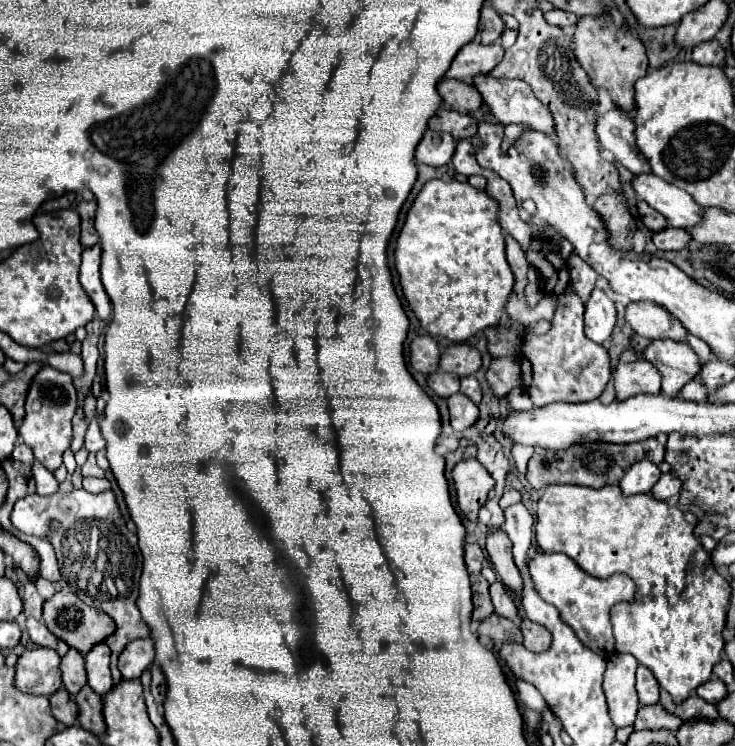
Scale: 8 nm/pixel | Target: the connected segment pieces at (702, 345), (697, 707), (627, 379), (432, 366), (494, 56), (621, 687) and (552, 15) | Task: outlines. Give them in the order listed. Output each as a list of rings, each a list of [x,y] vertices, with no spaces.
[[[688,334],[688,344],[690,344],[690,346],[692,346],[692,350],[700,356],[702,364],[710,360],[710,348],[708,348],[708,344],[706,344],[704,340],[700,340],[700,338],[696,338],[696,336]]]
[[[660,690],[660,704],[662,704],[668,712],[680,716],[682,720],[692,720],[692,718],[708,718],[708,720],[712,720],[712,718],[718,718],[716,706],[708,704],[706,700],[702,700],[702,698],[696,696],[696,694],[688,696],[682,704],[674,704],[672,698],[668,696],[668,692]]]
[[[628,348],[614,372],[614,386],[620,400],[636,394],[660,394],[660,374],[638,352]]]
[[[418,336],[410,342],[410,366],[422,374],[438,370],[440,350],[432,336]]]
[[[500,40],[486,44],[486,46],[468,42],[460,48],[460,52],[452,60],[446,74],[460,74],[456,80],[466,80],[466,76],[490,72],[490,68],[494,68],[502,60],[502,54],[504,54],[504,48],[502,48]]]
[[[614,654],[608,658],[602,688],[606,694],[610,718],[618,728],[632,726],[640,708],[634,688],[636,666],[638,662],[632,654]]]
[[[550,10],[550,12],[544,12],[544,20],[552,26],[558,26],[558,28],[568,28],[568,26],[574,26],[578,16],[572,14],[572,12],[566,12],[566,10]]]

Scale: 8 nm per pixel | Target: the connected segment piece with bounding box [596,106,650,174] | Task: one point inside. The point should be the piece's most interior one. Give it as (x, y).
(614, 128)

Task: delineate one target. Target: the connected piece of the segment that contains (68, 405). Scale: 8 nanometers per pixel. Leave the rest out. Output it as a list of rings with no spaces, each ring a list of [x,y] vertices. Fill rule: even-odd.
[[[42,364],[40,372],[32,378],[26,396],[26,416],[20,426],[20,436],[26,446],[32,448],[36,460],[50,472],[56,472],[62,464],[64,450],[72,442],[72,418],[78,410],[78,392],[72,384],[72,376],[60,372],[48,364]]]

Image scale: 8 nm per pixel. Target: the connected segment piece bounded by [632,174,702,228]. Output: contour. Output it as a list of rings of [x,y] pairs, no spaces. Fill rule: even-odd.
[[[636,174],[632,188],[640,200],[666,216],[672,228],[686,228],[700,222],[702,206],[698,206],[682,188],[676,188],[654,174]]]

